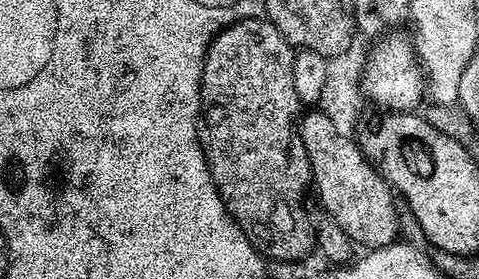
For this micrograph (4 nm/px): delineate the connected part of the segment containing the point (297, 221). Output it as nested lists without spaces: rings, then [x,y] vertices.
[[[242,16],[231,22],[206,49],[198,128],[206,163],[210,165],[216,188],[226,201],[226,211],[259,250],[282,262],[294,262],[316,246],[315,227],[302,203],[306,198],[306,186],[308,190],[312,179],[308,152],[298,135],[300,103],[292,80],[295,53],[295,47],[265,17]]]

